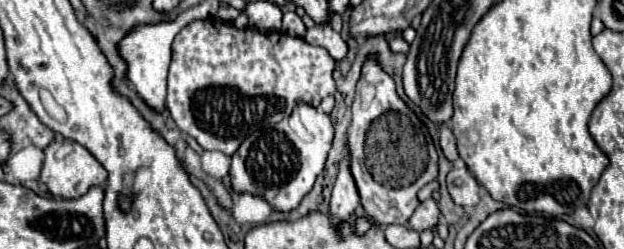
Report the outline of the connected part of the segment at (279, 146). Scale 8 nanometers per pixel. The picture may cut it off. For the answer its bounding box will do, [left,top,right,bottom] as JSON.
[231,105,333,213]

